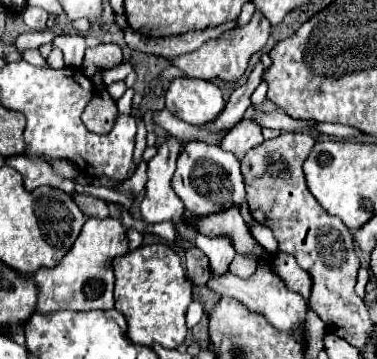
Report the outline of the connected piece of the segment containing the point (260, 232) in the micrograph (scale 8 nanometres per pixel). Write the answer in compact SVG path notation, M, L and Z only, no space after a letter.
M252 222L252 224L250 224L250 232L252 232L252 236L266 248L266 252L270 252L272 256L276 256L276 252L278 252L276 240L274 240L272 232L268 232L268 228L264 228L264 226L258 224L258 222Z

